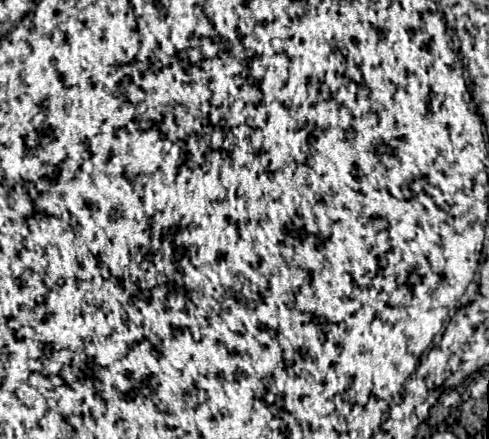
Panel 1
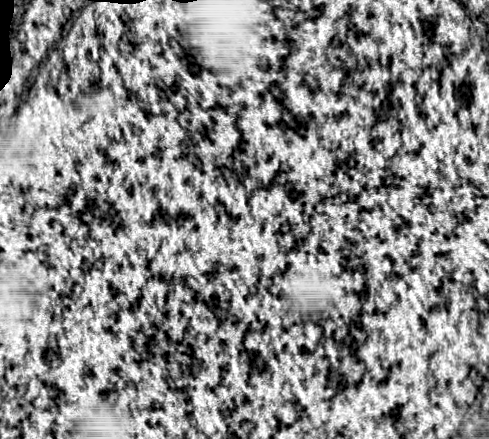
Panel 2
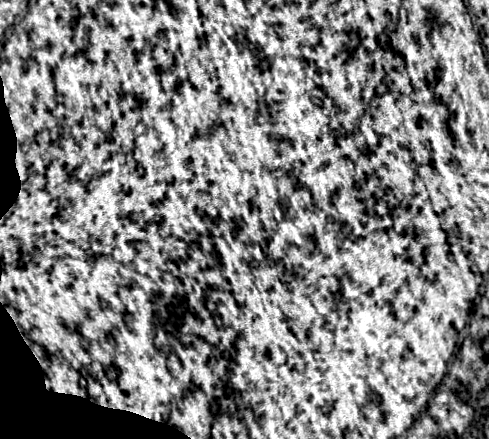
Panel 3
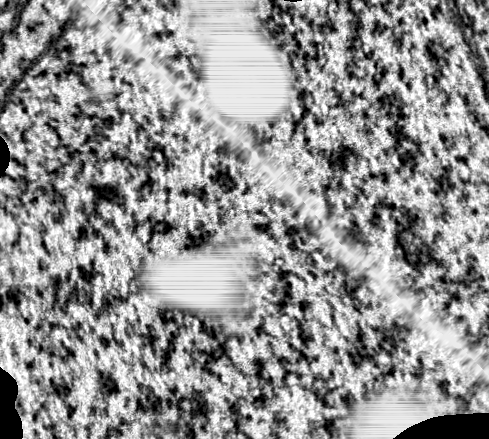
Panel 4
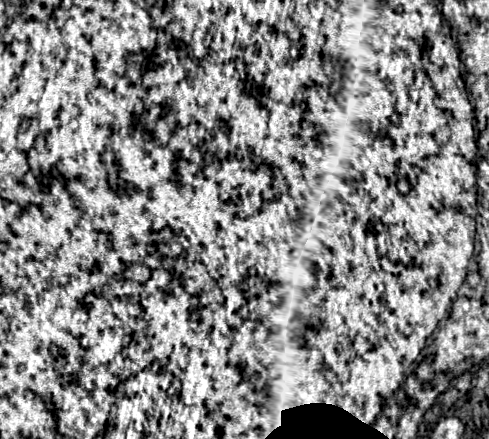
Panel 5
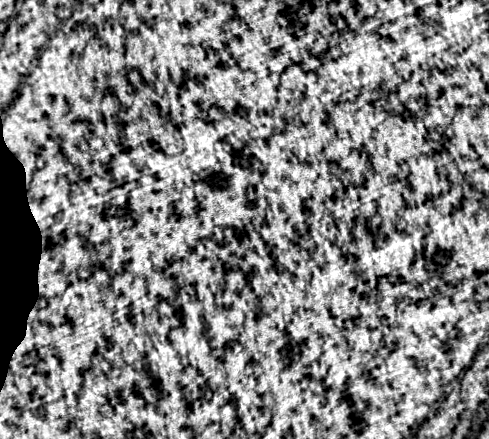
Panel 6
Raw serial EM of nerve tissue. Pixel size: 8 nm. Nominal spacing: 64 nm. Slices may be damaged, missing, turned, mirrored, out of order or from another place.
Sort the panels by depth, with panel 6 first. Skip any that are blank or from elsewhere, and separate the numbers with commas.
6, 4, 1, 5, 2, 3

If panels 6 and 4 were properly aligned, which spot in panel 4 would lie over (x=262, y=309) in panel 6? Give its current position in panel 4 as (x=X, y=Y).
(x=256, y=326)

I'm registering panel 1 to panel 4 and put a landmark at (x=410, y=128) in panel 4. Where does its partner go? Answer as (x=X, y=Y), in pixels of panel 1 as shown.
(x=387, y=136)

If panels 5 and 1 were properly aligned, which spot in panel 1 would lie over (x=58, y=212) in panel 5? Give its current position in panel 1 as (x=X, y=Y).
(x=63, y=210)

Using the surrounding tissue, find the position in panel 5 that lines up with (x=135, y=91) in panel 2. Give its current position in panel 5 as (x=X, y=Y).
(x=102, y=61)

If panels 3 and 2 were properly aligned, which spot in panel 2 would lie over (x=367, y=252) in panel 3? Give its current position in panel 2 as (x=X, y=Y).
(x=384, y=297)

